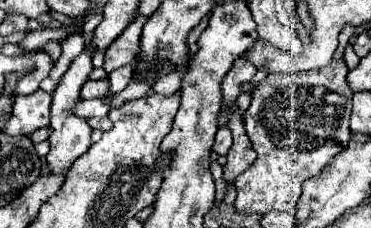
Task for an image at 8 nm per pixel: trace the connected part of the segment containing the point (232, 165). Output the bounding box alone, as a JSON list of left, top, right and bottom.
[222,106,256,188]

